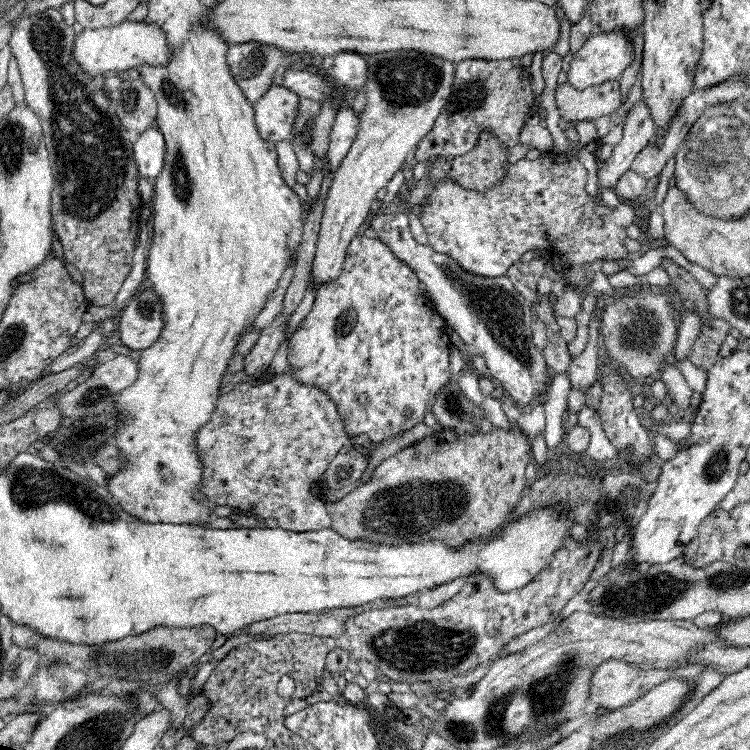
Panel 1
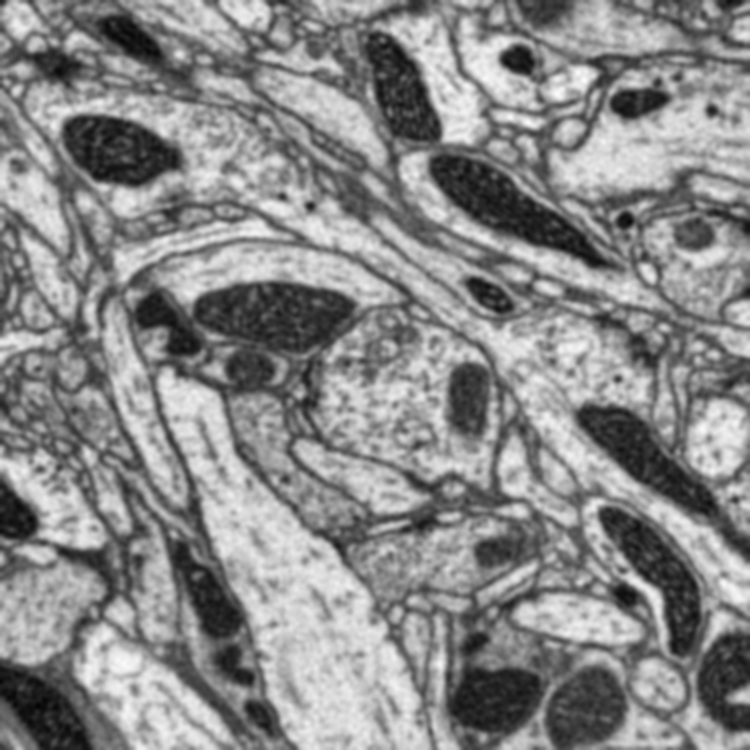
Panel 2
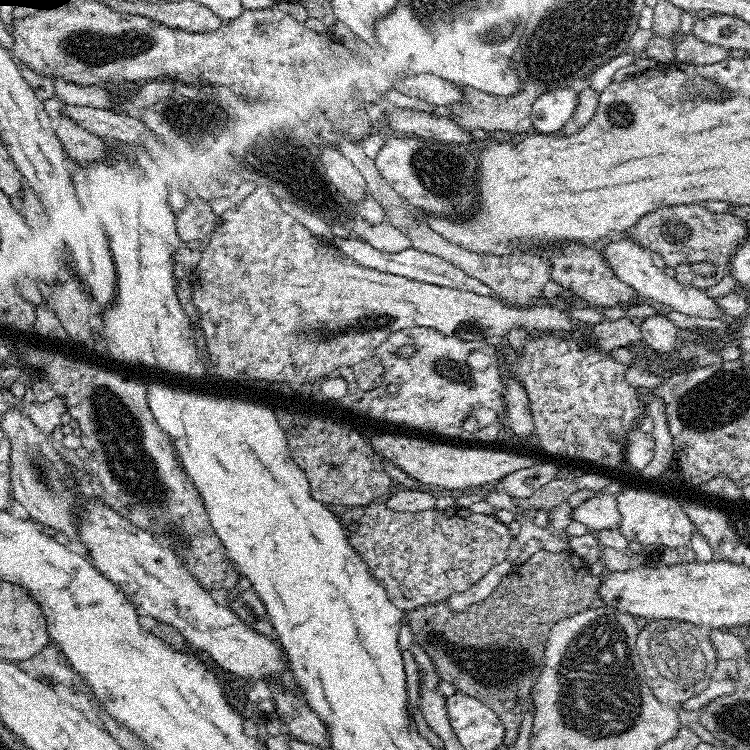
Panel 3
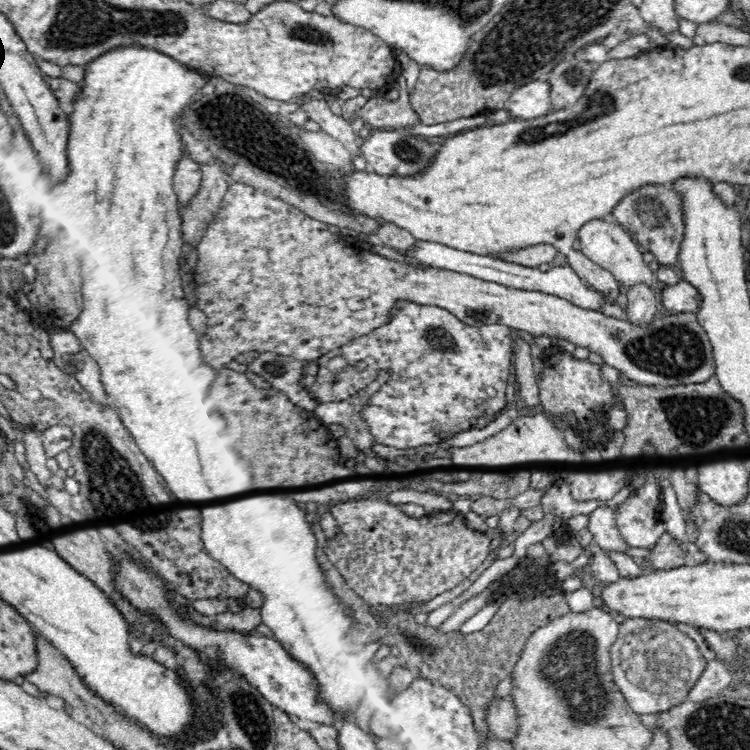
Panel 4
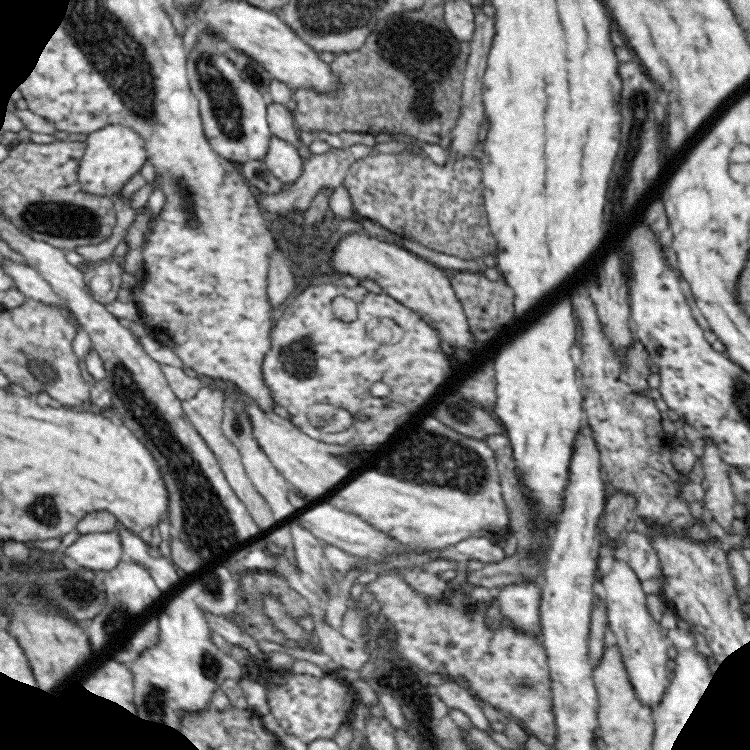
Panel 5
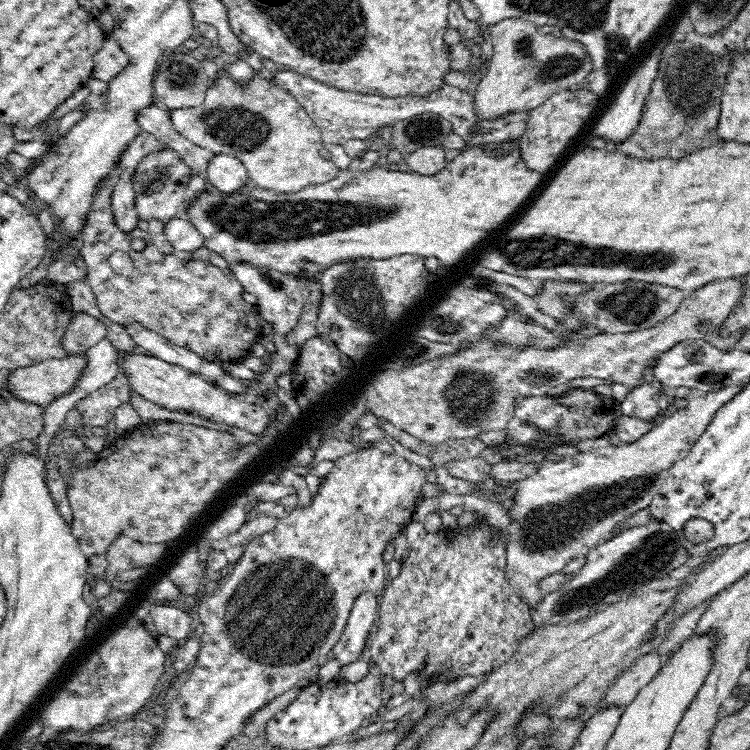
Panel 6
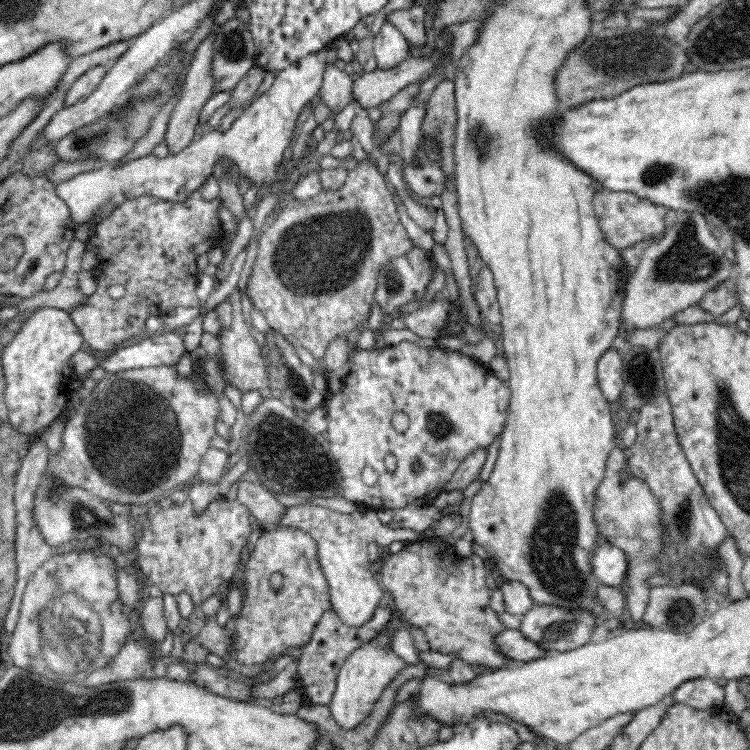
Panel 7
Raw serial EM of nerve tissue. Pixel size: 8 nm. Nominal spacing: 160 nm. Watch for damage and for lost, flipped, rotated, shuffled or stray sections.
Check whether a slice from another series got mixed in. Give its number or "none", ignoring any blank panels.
none

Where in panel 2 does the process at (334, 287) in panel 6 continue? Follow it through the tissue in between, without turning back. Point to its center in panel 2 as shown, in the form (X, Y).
(448, 382)

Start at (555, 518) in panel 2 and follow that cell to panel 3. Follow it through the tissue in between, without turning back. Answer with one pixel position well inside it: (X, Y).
(601, 513)

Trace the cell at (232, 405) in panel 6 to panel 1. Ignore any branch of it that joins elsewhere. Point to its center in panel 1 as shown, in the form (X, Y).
(541, 206)

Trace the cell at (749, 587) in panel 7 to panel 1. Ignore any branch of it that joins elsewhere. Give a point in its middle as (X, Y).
(22, 187)

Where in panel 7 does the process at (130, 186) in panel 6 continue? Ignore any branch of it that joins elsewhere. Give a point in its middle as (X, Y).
(513, 645)

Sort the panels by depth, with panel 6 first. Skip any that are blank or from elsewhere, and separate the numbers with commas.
6, 7, 1, 4, 3, 5, 2

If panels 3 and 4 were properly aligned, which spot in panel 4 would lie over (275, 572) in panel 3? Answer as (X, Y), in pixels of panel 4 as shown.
(266, 579)

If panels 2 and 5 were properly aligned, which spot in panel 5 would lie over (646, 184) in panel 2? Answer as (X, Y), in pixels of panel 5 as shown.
(59, 430)

